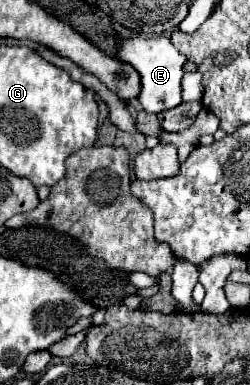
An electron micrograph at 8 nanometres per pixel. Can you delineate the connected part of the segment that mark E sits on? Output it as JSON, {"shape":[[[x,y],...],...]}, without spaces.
{"shape":[[[154,35],[154,37],[122,37],[120,39],[120,51],[118,51],[118,59],[122,59],[124,63],[130,63],[138,75],[140,75],[140,89],[142,93],[138,93],[138,101],[142,103],[146,113],[162,113],[166,109],[172,109],[176,105],[182,103],[182,67],[188,61],[172,43],[168,37],[164,35]]]}

